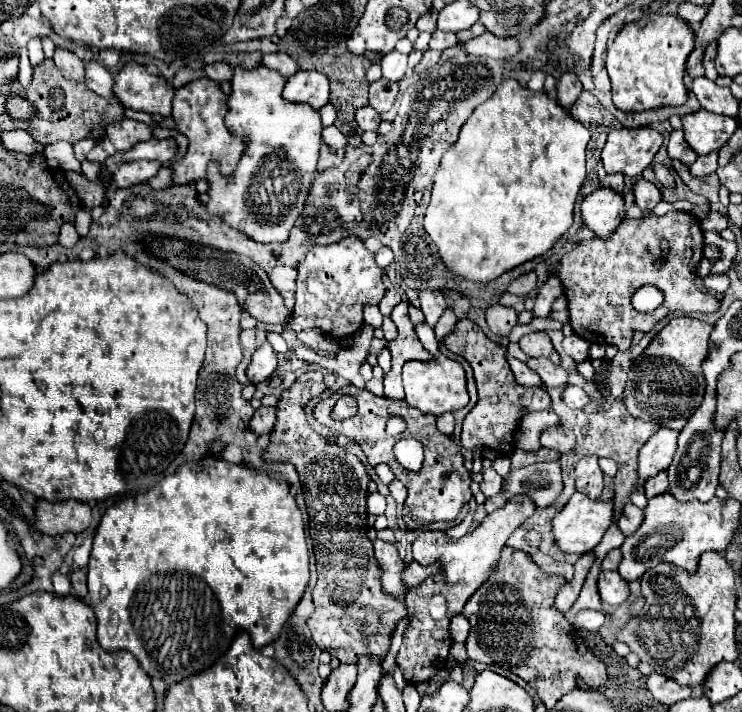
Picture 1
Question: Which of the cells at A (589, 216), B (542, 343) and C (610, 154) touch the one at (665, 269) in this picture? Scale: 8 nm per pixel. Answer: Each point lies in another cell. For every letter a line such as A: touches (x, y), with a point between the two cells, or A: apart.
A: touches (612, 233)
B: apart
C: apart

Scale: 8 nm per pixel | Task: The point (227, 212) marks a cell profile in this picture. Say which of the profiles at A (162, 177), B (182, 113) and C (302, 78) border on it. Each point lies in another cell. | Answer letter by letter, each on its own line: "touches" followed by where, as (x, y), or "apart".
A: apart
B: touches (233, 135)
C: touches (294, 101)

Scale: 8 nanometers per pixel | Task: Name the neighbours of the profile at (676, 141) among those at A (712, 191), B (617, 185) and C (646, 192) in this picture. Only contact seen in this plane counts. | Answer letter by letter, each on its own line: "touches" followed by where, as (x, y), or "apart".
A: touches (680, 162)
B: apart
C: apart

